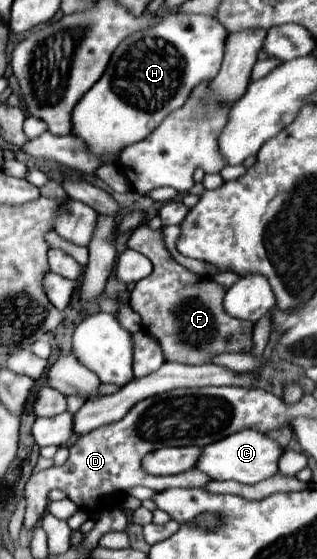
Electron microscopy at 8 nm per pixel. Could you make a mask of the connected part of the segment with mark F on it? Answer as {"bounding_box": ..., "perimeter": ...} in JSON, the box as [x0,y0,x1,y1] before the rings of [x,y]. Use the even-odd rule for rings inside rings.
{"bounding_box":[128,225,254,365],"perimeter":[[[140,225],[130,235],[128,249],[146,255],[154,265],[154,271],[146,279],[140,279],[130,293],[130,307],[142,317],[144,331],[160,343],[166,361],[206,365],[212,363],[212,355],[252,353],[254,325],[224,311],[222,301],[226,289],[220,287],[220,283],[206,275],[192,273],[174,261],[170,251],[164,247],[162,229],[154,231],[150,225]]]}

